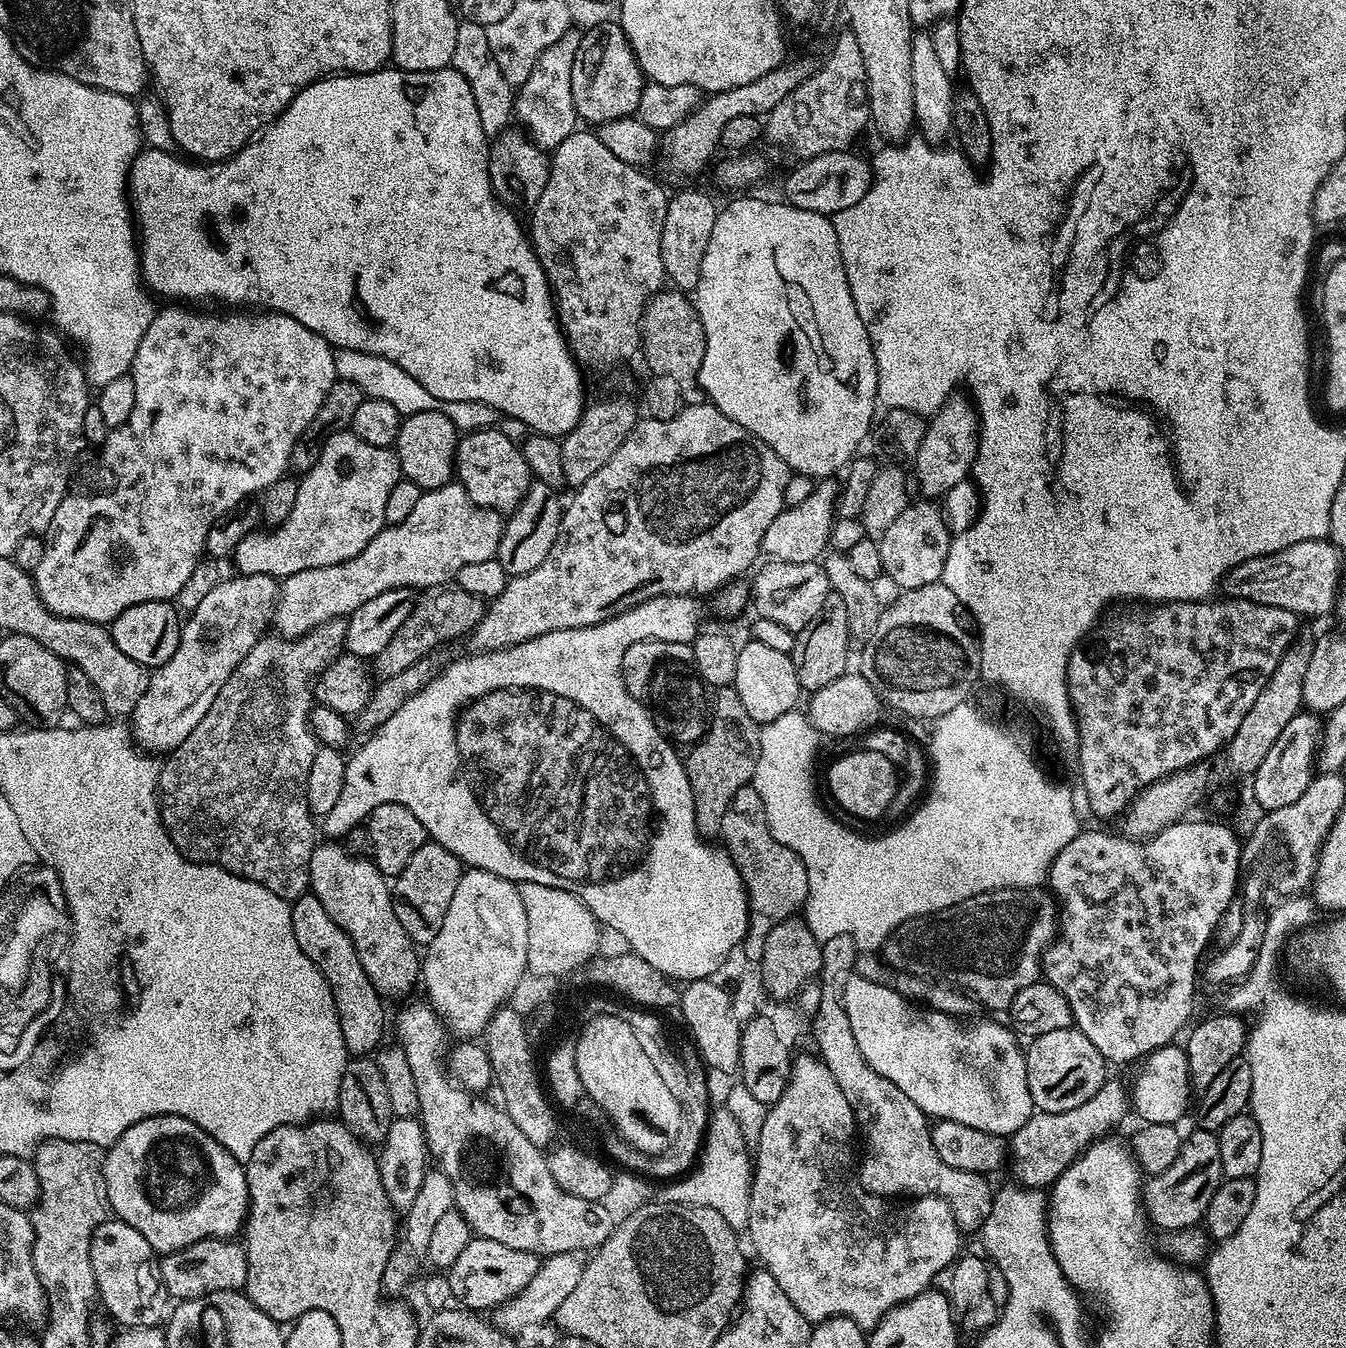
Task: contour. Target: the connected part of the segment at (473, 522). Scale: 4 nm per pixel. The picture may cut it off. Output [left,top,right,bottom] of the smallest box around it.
[275,482,505,638]

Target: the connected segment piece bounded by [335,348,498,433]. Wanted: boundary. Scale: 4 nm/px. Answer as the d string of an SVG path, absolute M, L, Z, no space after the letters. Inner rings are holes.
M345 348L339 349L335 353L335 358L336 374L339 379L354 382L354 386L363 390L365 397L390 402L390 406L394 406L394 410L398 410L401 417L413 416L419 412L439 411L446 414L446 418L450 418L450 422L454 422L454 426L465 433L475 432L497 423L498 413L489 404L483 404L477 400L454 402L453 400L434 398L434 394L430 394L430 390L426 390L426 386L414 382L414 378L410 378L410 374L406 374L406 370L402 370L402 366L390 362L390 358L382 358L378 354L366 354Z

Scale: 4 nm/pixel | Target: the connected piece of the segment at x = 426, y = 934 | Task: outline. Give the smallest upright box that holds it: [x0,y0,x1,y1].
[390,842,462,946]

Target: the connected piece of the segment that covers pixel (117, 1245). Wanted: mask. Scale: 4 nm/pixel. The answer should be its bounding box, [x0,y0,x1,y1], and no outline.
[90,1218,162,1329]

